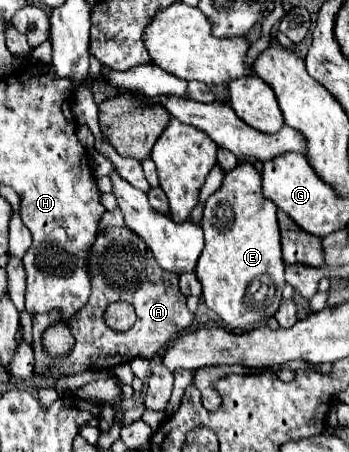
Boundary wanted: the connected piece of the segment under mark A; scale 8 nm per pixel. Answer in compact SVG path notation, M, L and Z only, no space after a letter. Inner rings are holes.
M120 227L120 229L106 229L104 233L100 233L92 245L92 251L90 251L90 257L86 261L86 269L88 269L88 275L90 275L90 283L92 283L92 295L86 303L86 307L82 307L82 311L78 311L78 315L74 315L70 321L68 321L68 327L72 329L72 335L76 339L76 347L72 353L64 355L64 357L48 357L42 349L42 331L50 325L50 321L44 321L44 315L32 315L32 329L34 329L34 341L32 341L32 349L34 349L34 373L36 375L42 375L42 377L68 377L68 375L74 375L74 373L84 373L84 371L90 371L90 369L112 369L120 363L128 363L136 357L142 357L142 359L152 359L156 355L158 349L162 349L176 333L184 331L190 327L190 323L194 321L194 315L188 311L186 307L186 297L180 293L178 289L178 275L176 273L170 273L170 271L164 271L158 267L158 263L152 259L152 251L146 247L146 243L136 235L132 233L130 229L126 227ZM114 301L126 301L126 303L132 303L134 309L136 309L136 325L126 331L126 333L120 333L120 331L112 331L110 327L104 325L104 311L110 303Z

